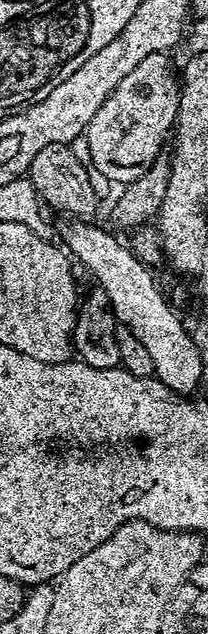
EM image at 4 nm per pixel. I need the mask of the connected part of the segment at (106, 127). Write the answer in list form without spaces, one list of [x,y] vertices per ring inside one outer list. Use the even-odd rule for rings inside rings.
[[[163,53],[143,59],[143,63],[139,63],[139,67],[135,67],[135,71],[131,71],[131,75],[127,75],[119,87],[115,87],[103,107],[99,107],[95,119],[91,119],[87,130],[88,160],[99,167],[99,171],[103,171],[111,183],[128,183],[139,179],[139,175],[143,175],[143,171],[147,171],[147,167],[151,167],[151,163],[155,163],[163,151],[161,137],[168,133],[170,136],[177,124],[181,91],[178,74],[173,74],[169,59]]]

